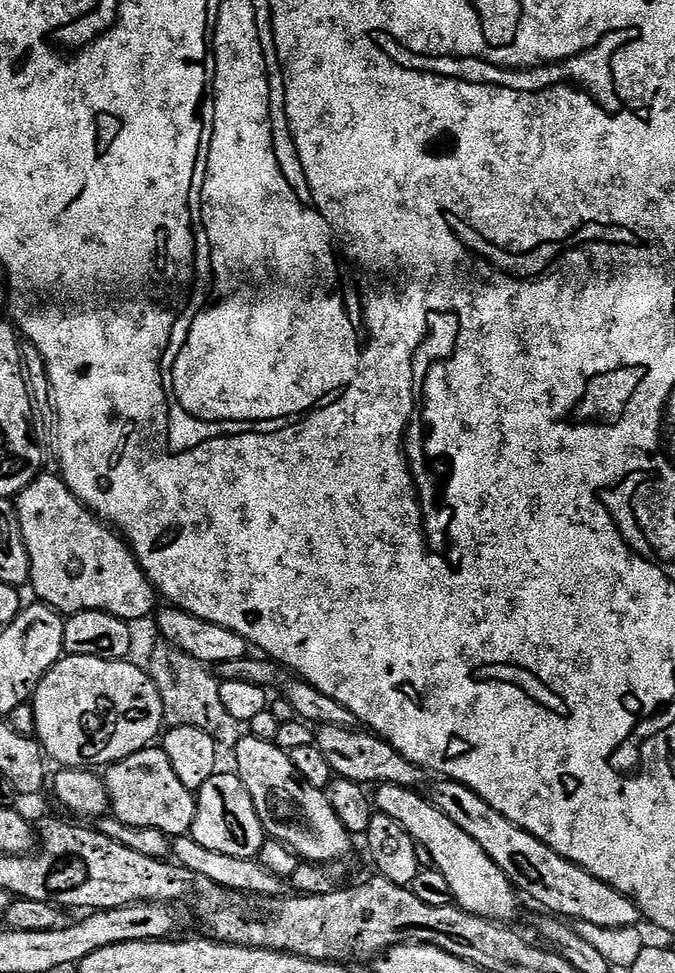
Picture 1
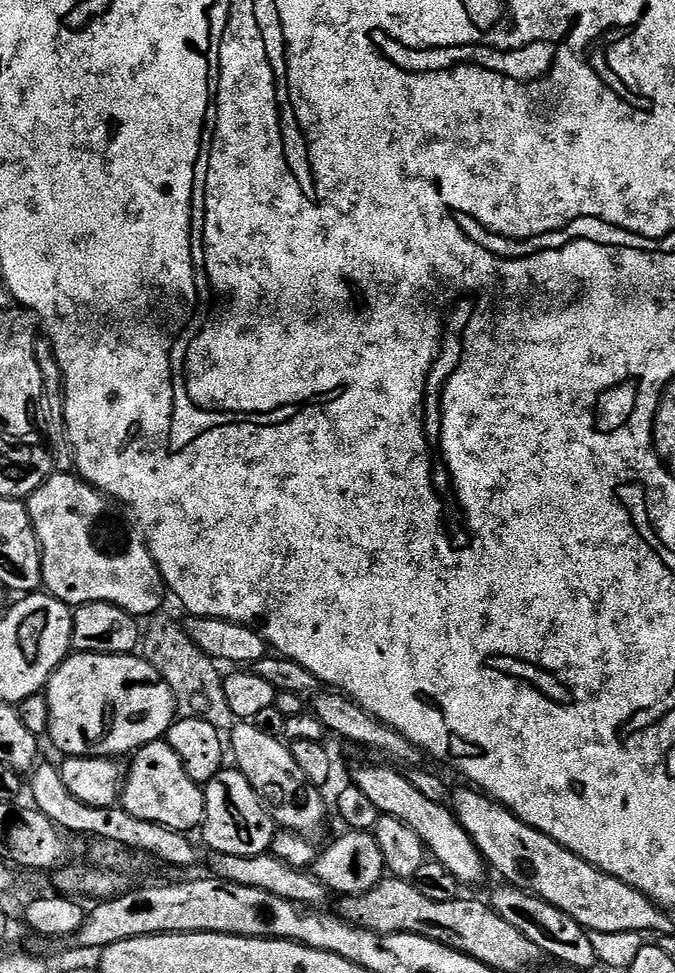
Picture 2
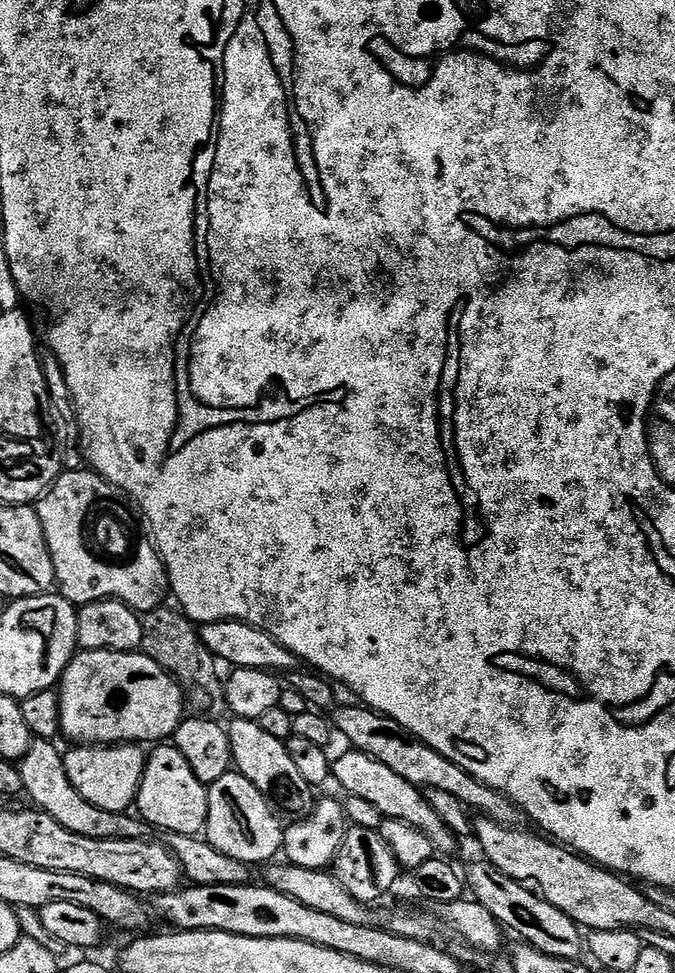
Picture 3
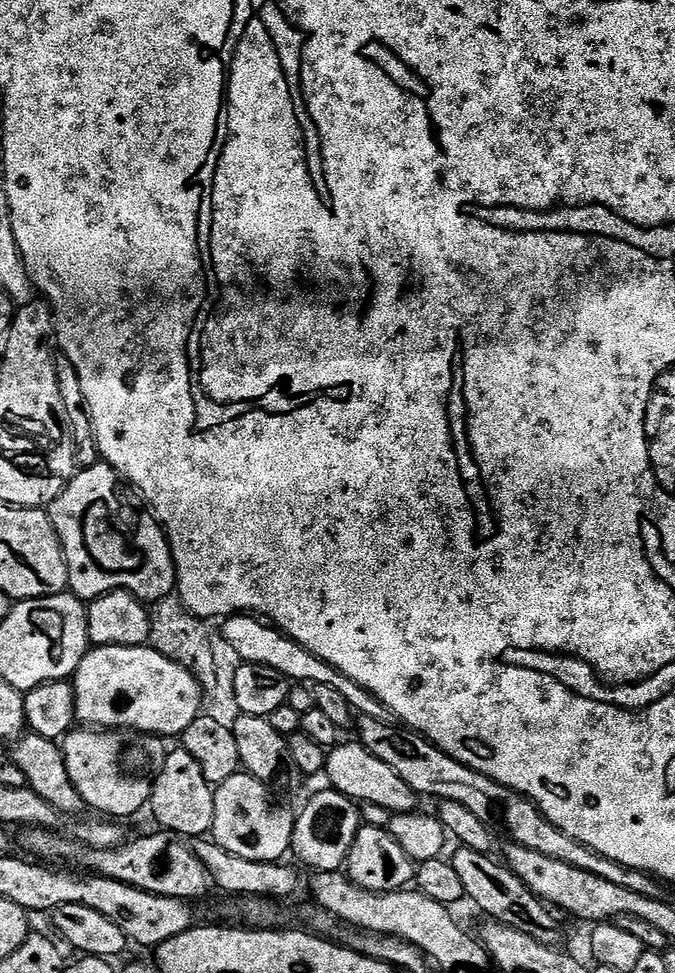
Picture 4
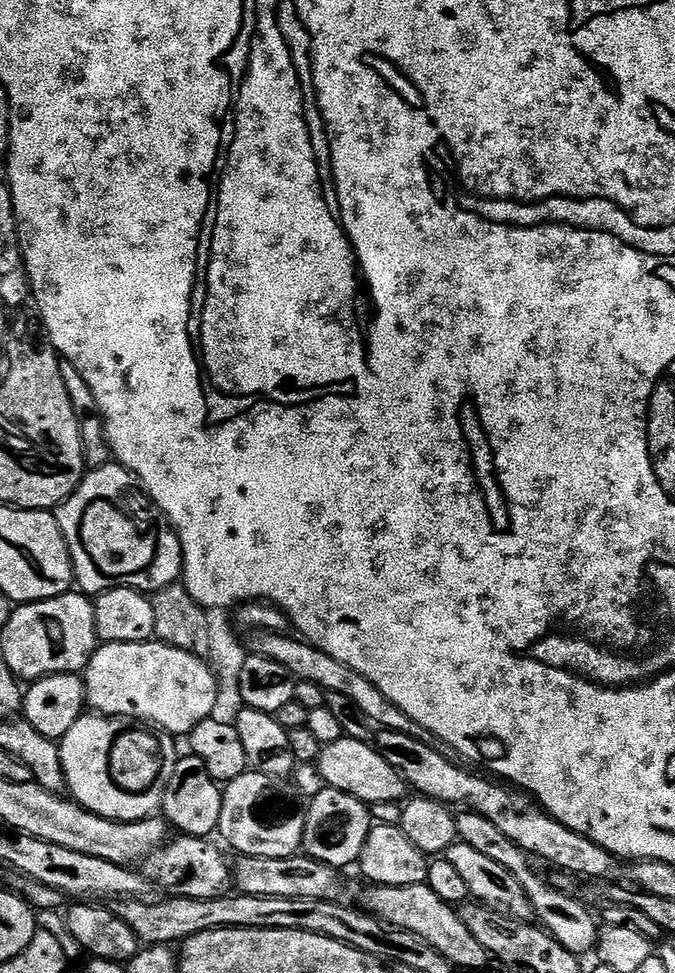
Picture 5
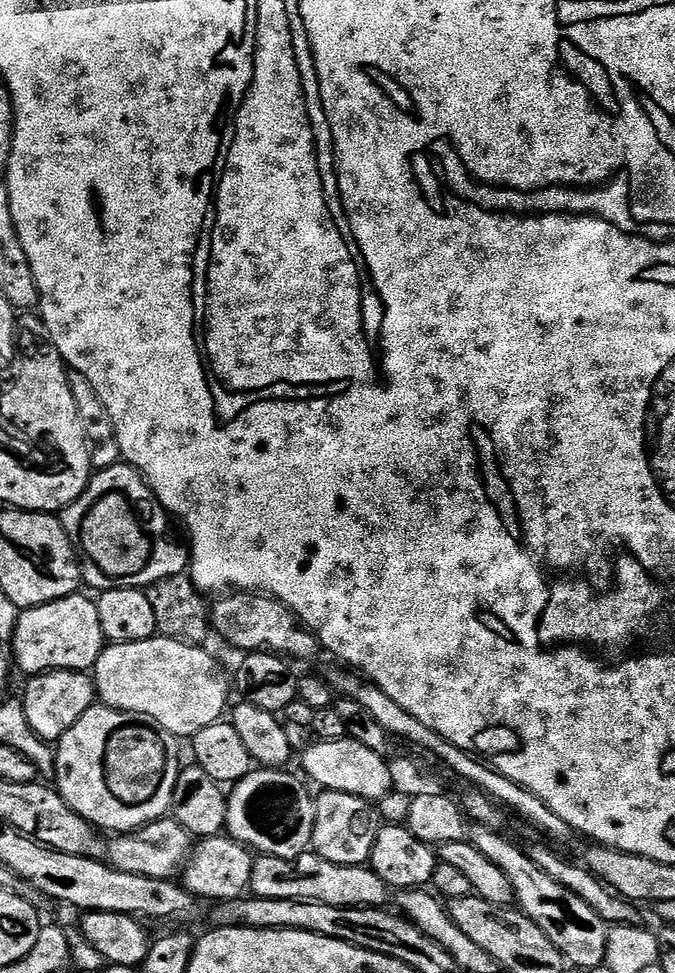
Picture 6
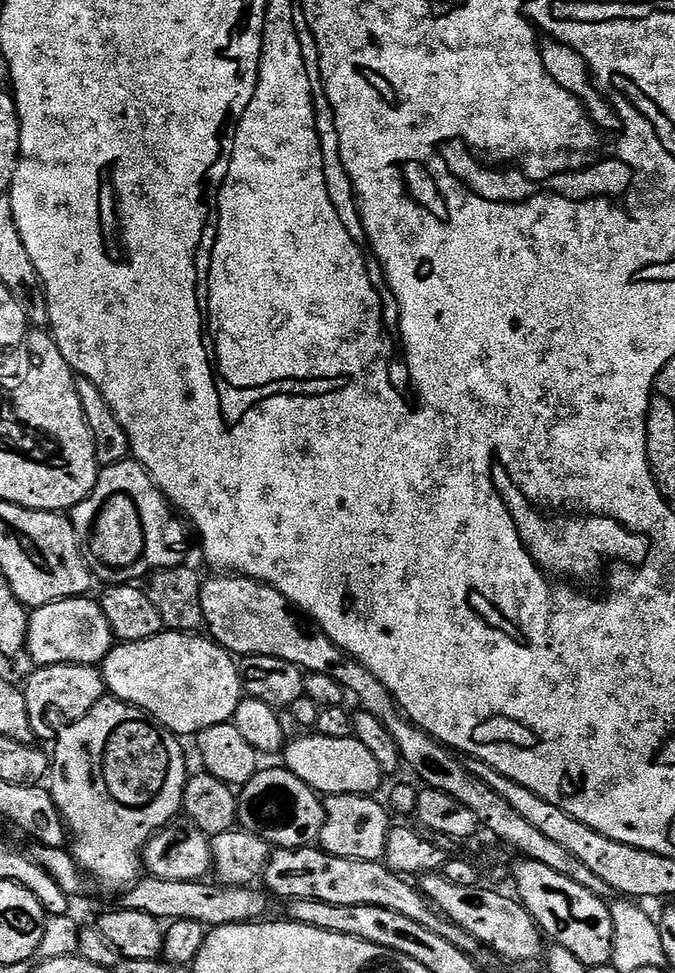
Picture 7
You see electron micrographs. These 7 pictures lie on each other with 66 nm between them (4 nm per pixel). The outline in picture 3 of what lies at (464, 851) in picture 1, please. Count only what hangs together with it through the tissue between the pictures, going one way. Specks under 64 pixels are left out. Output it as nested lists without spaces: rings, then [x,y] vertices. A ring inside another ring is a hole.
[[[348,750],[345,756],[335,757],[332,765],[332,776],[345,789],[347,795],[366,798],[373,806],[378,806],[382,810],[384,817],[390,820],[401,820],[426,834],[430,838],[433,849],[440,854],[452,852],[458,844],[457,837],[453,836],[451,830],[444,825],[442,818],[434,814],[434,806],[430,806],[427,795],[416,785],[406,782],[406,778],[401,778],[399,774],[394,774],[390,766],[382,766],[374,758],[370,758],[364,752]]]

